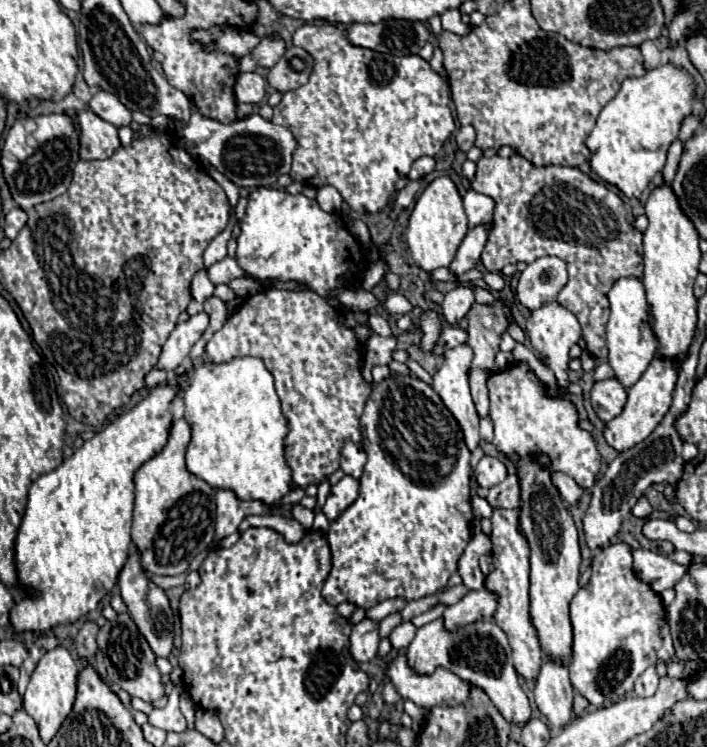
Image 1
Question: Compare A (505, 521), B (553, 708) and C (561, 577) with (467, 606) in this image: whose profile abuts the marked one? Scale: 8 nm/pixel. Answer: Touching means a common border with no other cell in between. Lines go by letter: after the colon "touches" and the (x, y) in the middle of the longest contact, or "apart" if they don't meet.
A: touches (498, 599)
B: apart
C: apart

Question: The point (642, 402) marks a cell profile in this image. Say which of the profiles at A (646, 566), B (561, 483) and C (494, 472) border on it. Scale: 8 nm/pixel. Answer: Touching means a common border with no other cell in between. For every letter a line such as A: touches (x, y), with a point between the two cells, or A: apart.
A: apart
B: apart
C: apart

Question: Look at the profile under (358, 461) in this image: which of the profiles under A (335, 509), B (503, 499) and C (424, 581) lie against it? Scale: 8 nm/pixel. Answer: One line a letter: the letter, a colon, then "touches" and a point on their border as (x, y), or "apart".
A: touches (352, 476)
B: apart
C: touches (366, 459)

